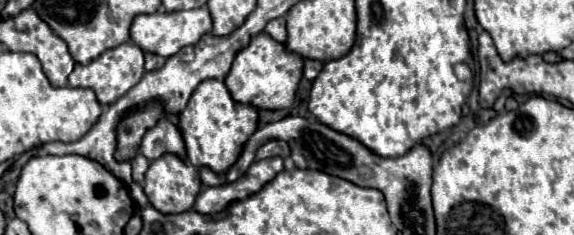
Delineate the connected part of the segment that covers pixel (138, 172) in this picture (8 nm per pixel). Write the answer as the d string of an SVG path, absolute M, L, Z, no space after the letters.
M137 154L137 156L131 160L131 166L133 166L133 180L139 182L139 184L143 184L143 176L145 176L145 172L147 172L147 168L149 168L149 160L143 158L143 154Z

